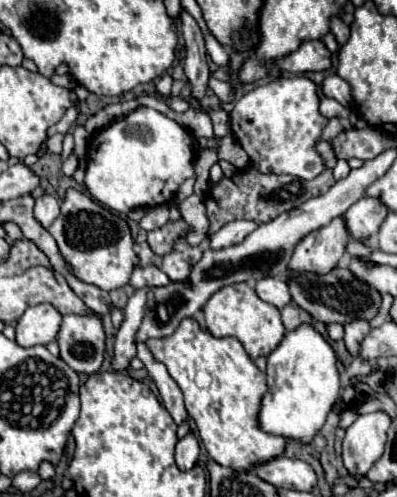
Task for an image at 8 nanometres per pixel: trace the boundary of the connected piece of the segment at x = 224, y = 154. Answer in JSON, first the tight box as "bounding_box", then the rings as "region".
{"bounding_box":[217,135,249,169],"region":[[[227,135],[221,139],[217,155],[219,155],[219,159],[233,163],[237,169],[245,169],[249,165],[247,153],[241,149],[241,145],[237,145],[237,139],[233,135]]]}

